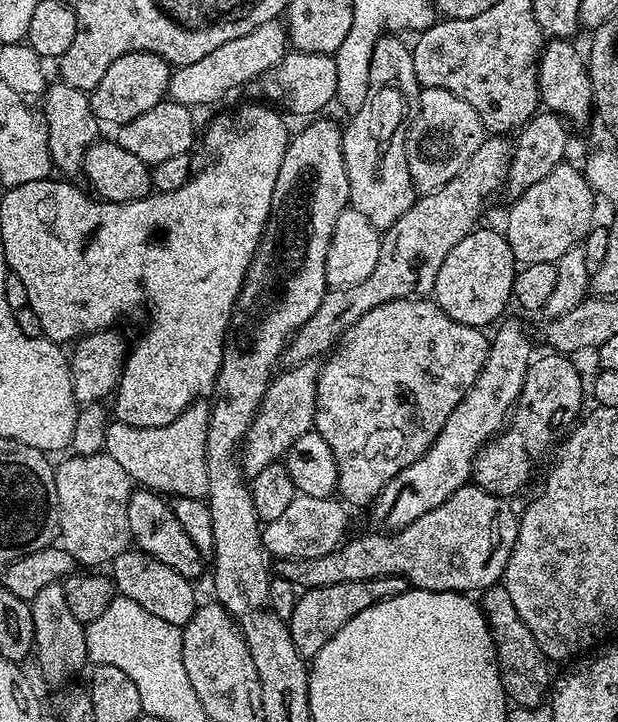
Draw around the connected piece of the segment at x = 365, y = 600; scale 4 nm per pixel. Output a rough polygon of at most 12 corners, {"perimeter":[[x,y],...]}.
{"perimeter":[[401,576],[303,589],[286,622],[305,658],[409,591]]}

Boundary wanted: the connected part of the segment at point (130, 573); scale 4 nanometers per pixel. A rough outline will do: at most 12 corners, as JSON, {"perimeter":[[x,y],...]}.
{"perimeter":[[139,550],[110,565],[119,595],[181,626],[198,607],[193,581]]}

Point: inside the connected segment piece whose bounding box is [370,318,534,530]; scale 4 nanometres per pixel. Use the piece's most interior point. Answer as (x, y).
(485, 408)

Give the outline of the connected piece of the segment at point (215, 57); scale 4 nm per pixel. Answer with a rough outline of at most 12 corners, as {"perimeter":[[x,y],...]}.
{"perimeter":[[279,19],[179,65],[167,95],[212,104],[289,48]]}

